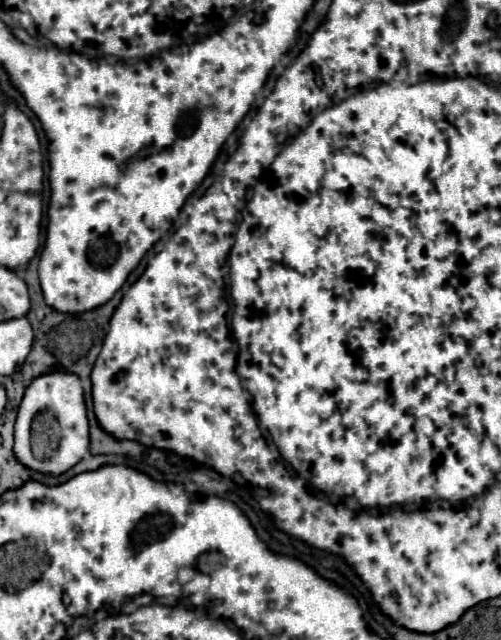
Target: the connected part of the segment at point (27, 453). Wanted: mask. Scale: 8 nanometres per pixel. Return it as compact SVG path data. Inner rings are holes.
M56 367L50 373L38 375L24 393L24 399L20 403L18 409L18 417L16 417L16 429L14 429L14 453L18 457L20 463L24 463L30 469L42 471L42 473L52 473L52 475L60 475L64 471L68 471L72 465L76 465L84 453L88 451L90 439L88 439L88 417L86 417L86 403L84 403L84 389L82 389L82 381L76 373L68 373L62 367ZM42 409L52 409L62 435L60 435L60 447L56 449L56 455L52 459L36 459L32 453L32 439L30 439L30 425L32 425L32 417L42 411Z

